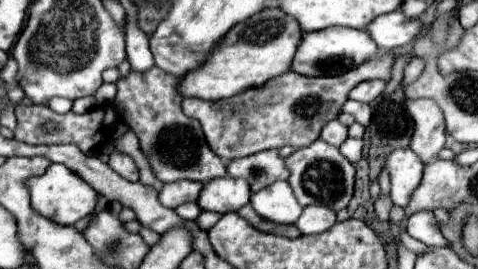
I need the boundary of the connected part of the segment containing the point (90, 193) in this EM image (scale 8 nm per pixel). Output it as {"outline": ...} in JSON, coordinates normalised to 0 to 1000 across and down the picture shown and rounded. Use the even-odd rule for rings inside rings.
{"outline":[[[105,613],[92,651],[59,665],[54,695],[63,710],[67,777],[84,784],[84,799],[126,836],[151,836],[163,814],[192,792],[201,770],[201,740],[205,740],[205,717],[176,665],[167,665],[159,643],[151,643],[134,613]]]}

